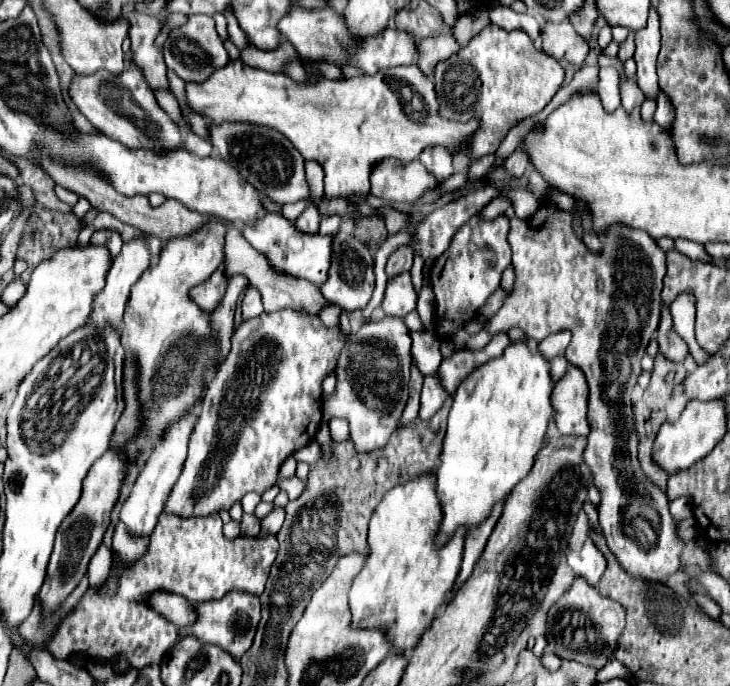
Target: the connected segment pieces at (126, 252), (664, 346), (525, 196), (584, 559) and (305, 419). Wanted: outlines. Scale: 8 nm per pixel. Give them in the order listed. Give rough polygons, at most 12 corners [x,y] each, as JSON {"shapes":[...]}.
{"shapes":[[[143,239],[123,245],[103,291],[91,323],[119,327],[133,283],[149,267]],[[661,309],[657,329],[659,353],[665,359],[683,363],[689,347],[673,331],[671,313]],[[509,189],[519,219],[535,215],[539,199],[525,189]],[[587,539],[567,555],[577,577],[593,587],[607,565],[603,553]],[[241,321],[163,513],[209,517],[315,439],[347,335]]]}

